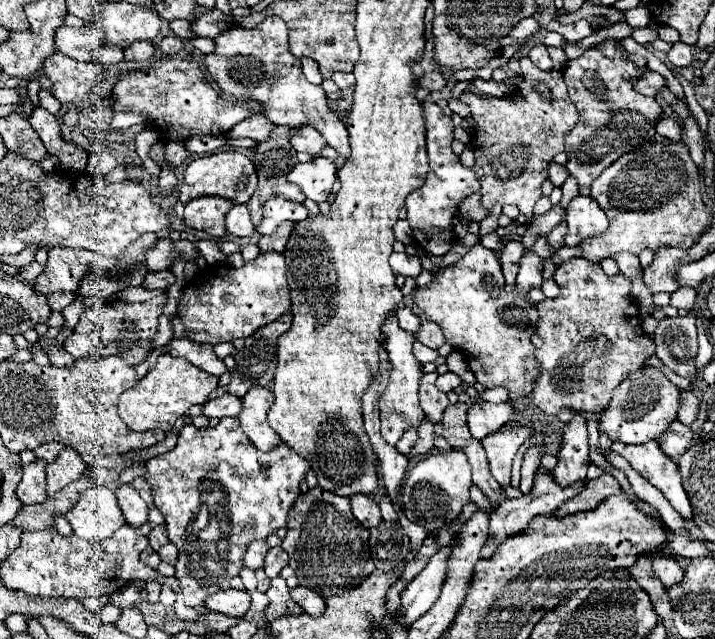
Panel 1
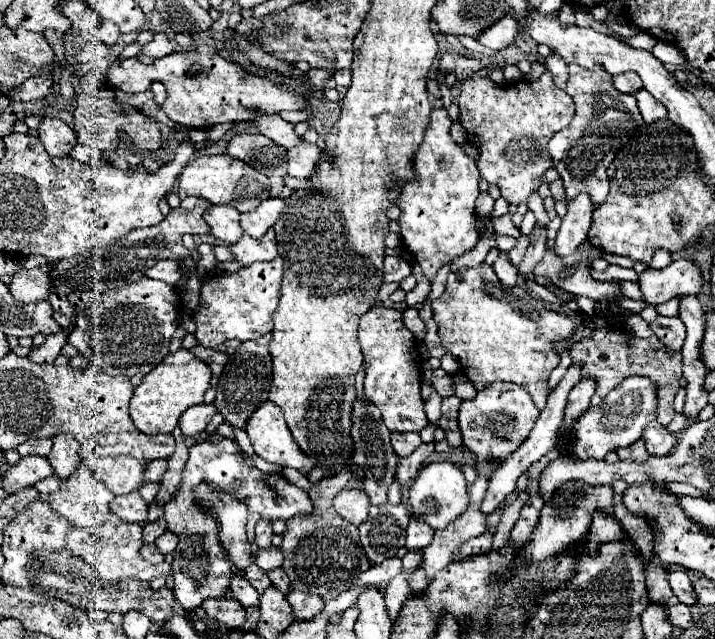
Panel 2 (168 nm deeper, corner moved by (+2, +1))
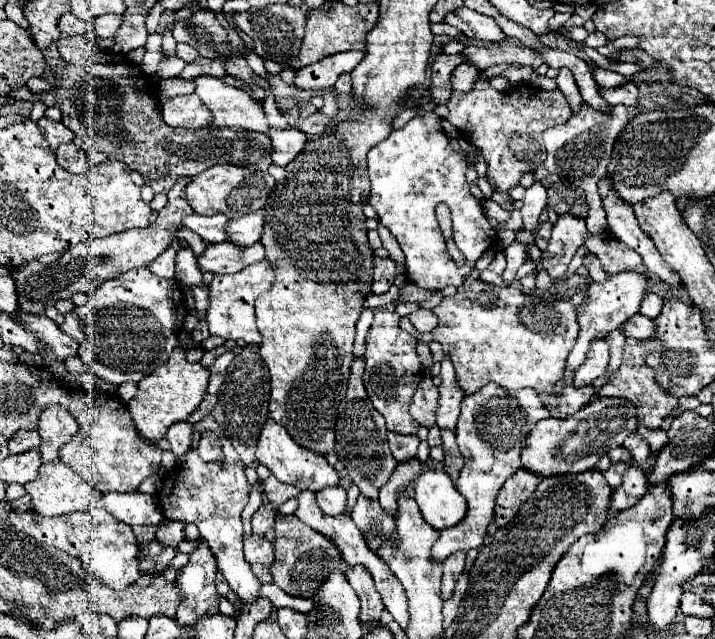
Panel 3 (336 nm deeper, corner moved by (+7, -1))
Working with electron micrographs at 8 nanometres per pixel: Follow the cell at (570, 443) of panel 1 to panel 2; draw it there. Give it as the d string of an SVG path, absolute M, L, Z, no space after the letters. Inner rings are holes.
M583 378L571 392L569 392L569 402L565 408L565 420L561 426L561 436L567 436L569 426L589 408L589 400L595 394L595 380Z

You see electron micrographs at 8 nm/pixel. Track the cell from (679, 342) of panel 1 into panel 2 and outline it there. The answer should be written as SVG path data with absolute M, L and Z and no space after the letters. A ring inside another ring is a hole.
M657 316L649 328L655 332L655 336L661 338L661 342L667 344L667 350L677 352L681 350L683 342L685 342L685 328L683 322L679 320L679 316L667 318L667 316Z

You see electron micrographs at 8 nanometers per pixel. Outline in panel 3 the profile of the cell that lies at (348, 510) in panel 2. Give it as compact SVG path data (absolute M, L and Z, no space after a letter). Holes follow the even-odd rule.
M340 486L324 488L316 496L318 496L318 506L322 508L324 514L330 514L330 516L348 514L348 508L346 508L346 490L344 488L340 488Z

